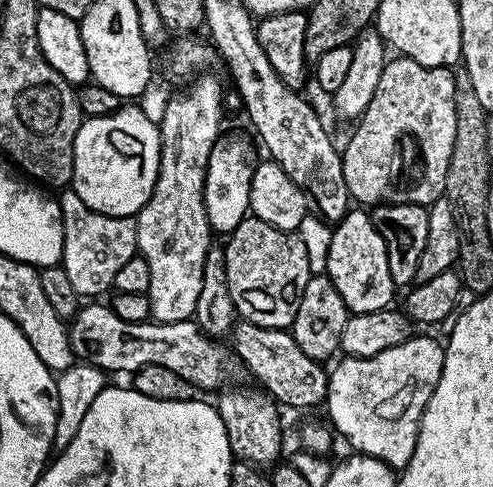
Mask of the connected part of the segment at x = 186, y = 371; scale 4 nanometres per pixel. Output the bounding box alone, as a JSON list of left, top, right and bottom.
[68,301,236,389]

